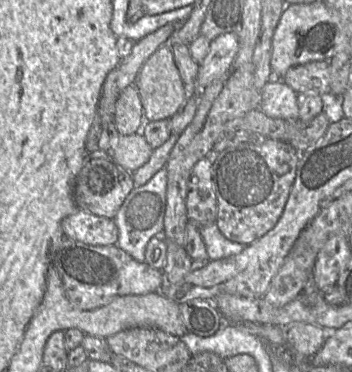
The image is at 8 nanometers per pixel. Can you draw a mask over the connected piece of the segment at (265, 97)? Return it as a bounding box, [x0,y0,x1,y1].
[260,78,298,120]

